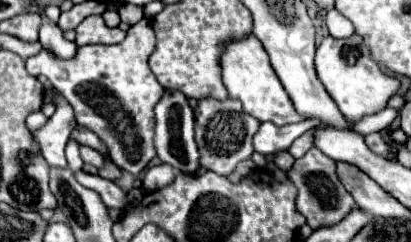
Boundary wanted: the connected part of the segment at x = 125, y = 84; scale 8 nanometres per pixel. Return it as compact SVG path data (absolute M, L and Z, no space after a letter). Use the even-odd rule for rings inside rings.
M142 19L128 29L122 43L84 45L72 59L58 59L48 53L48 49L42 49L26 59L26 69L34 77L44 75L52 87L58 89L58 93L72 105L78 125L94 131L108 145L110 157L120 169L138 175L156 155L152 147L154 107L164 95L164 87L148 67L154 47L156 37L150 21Z

